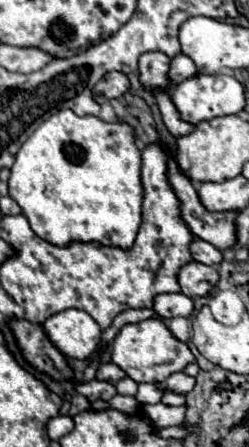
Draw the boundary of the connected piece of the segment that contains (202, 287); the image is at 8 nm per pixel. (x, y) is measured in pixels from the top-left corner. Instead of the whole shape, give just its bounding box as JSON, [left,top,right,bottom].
[179,261,219,297]

